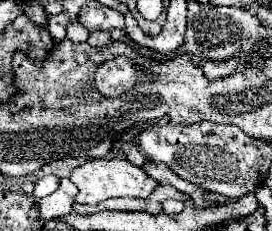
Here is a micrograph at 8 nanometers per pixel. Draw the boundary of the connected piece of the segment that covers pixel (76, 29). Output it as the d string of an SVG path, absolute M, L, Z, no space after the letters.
M73 19L71 23L67 23L67 37L69 37L73 43L83 43L83 41L87 41L89 31L79 23L79 19Z

